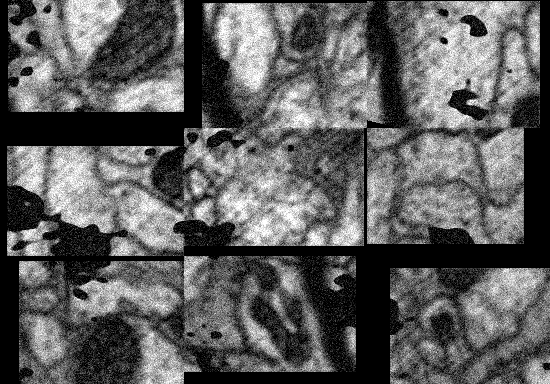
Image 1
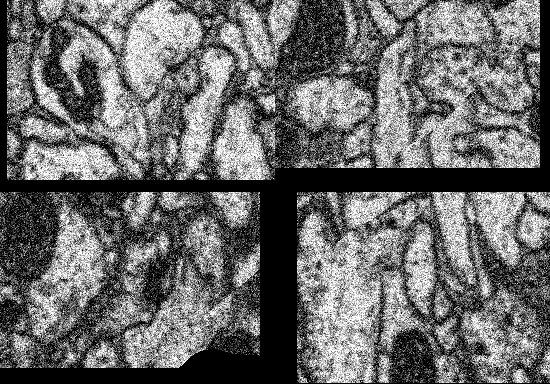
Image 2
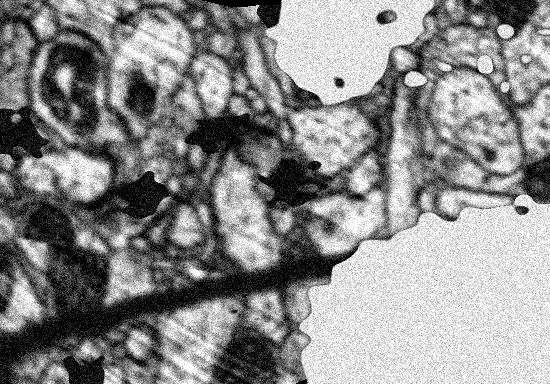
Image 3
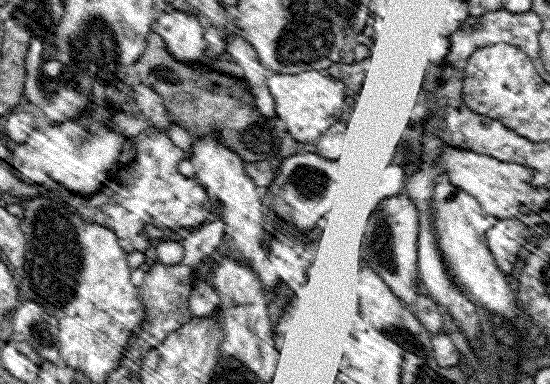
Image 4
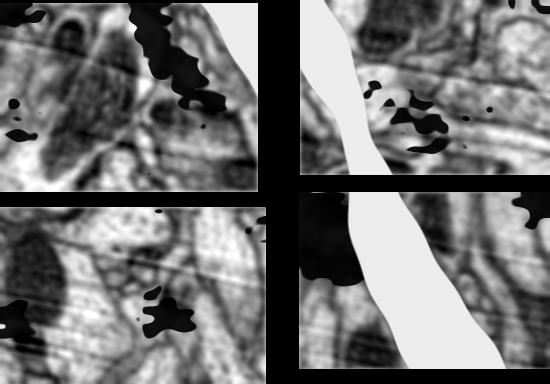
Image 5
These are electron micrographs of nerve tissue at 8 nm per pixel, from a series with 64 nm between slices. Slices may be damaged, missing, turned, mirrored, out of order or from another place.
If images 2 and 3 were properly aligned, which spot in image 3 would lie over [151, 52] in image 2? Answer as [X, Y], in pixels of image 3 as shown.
[143, 69]

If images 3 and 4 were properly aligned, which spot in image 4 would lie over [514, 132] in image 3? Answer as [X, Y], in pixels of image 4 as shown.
[548, 103]

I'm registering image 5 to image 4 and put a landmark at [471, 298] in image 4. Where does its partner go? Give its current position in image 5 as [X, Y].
[507, 273]

